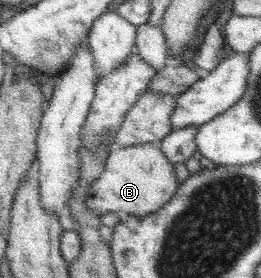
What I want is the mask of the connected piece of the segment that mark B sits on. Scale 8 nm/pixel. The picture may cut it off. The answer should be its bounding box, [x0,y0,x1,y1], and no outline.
[85,144,178,220]

